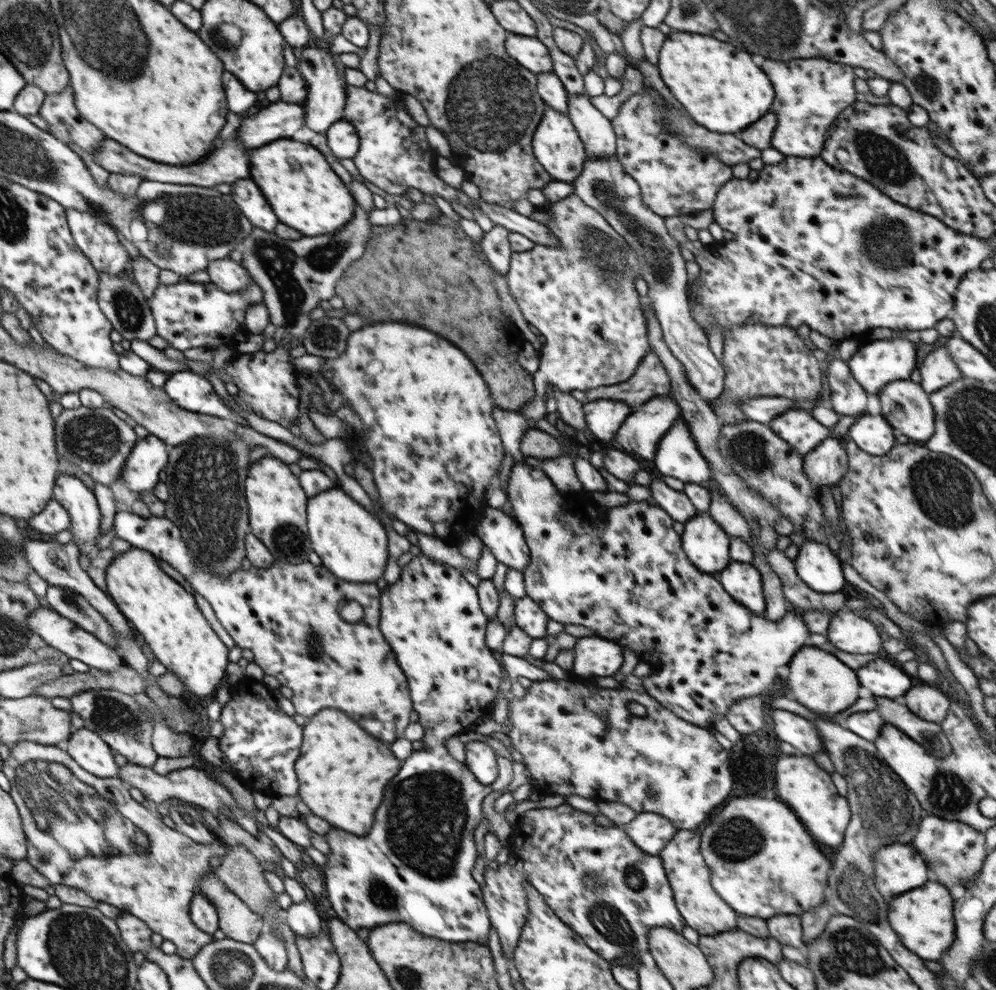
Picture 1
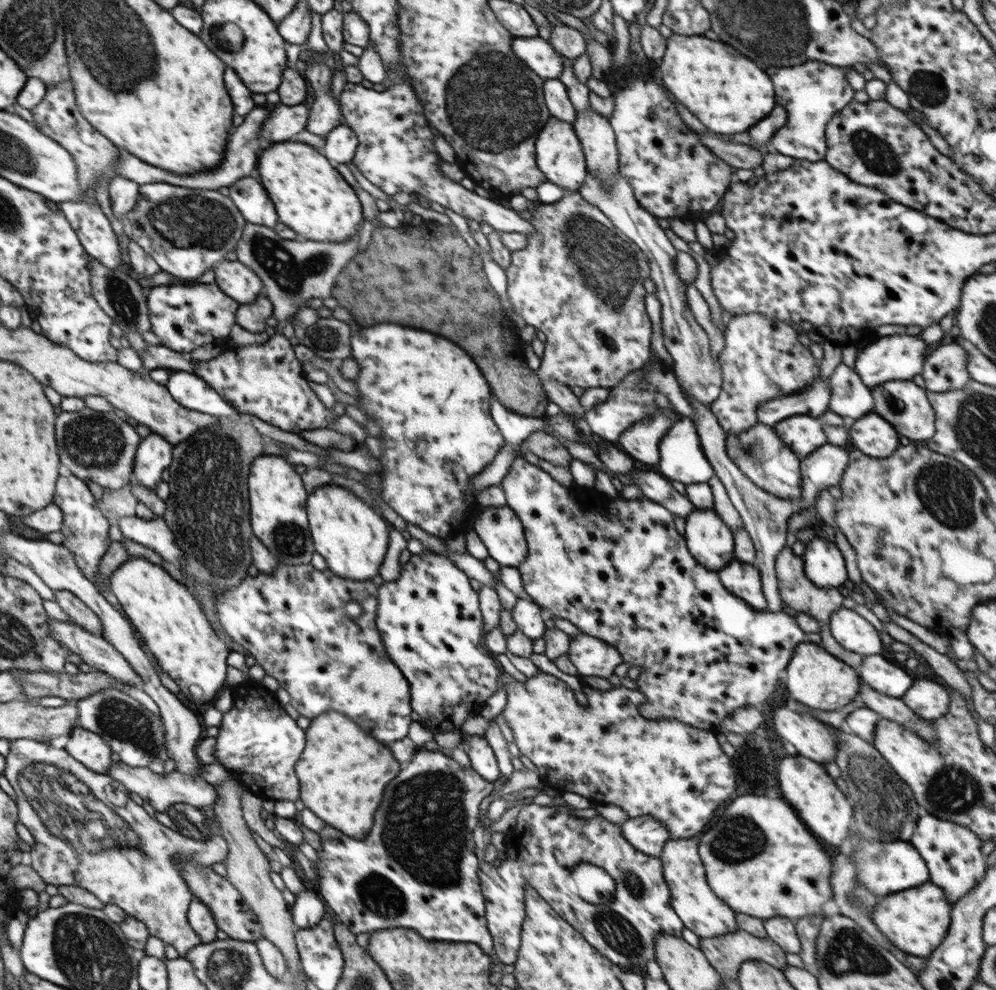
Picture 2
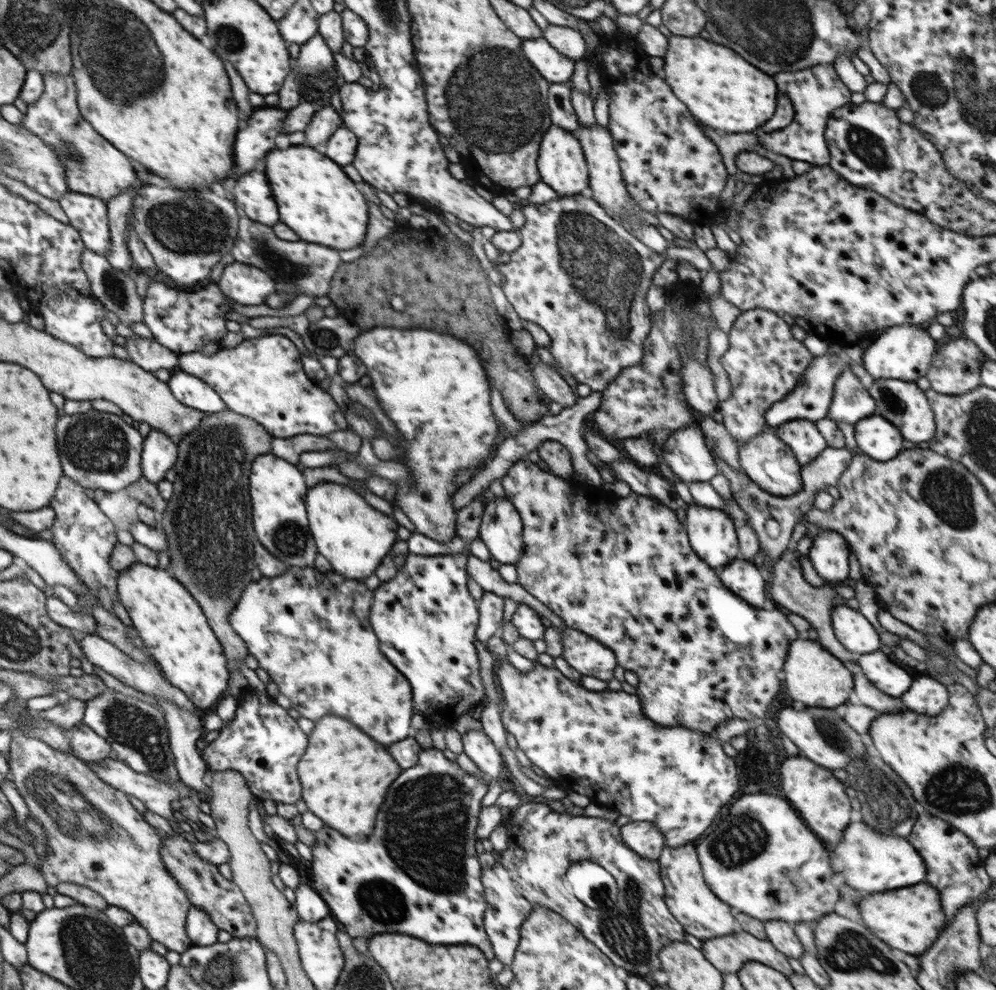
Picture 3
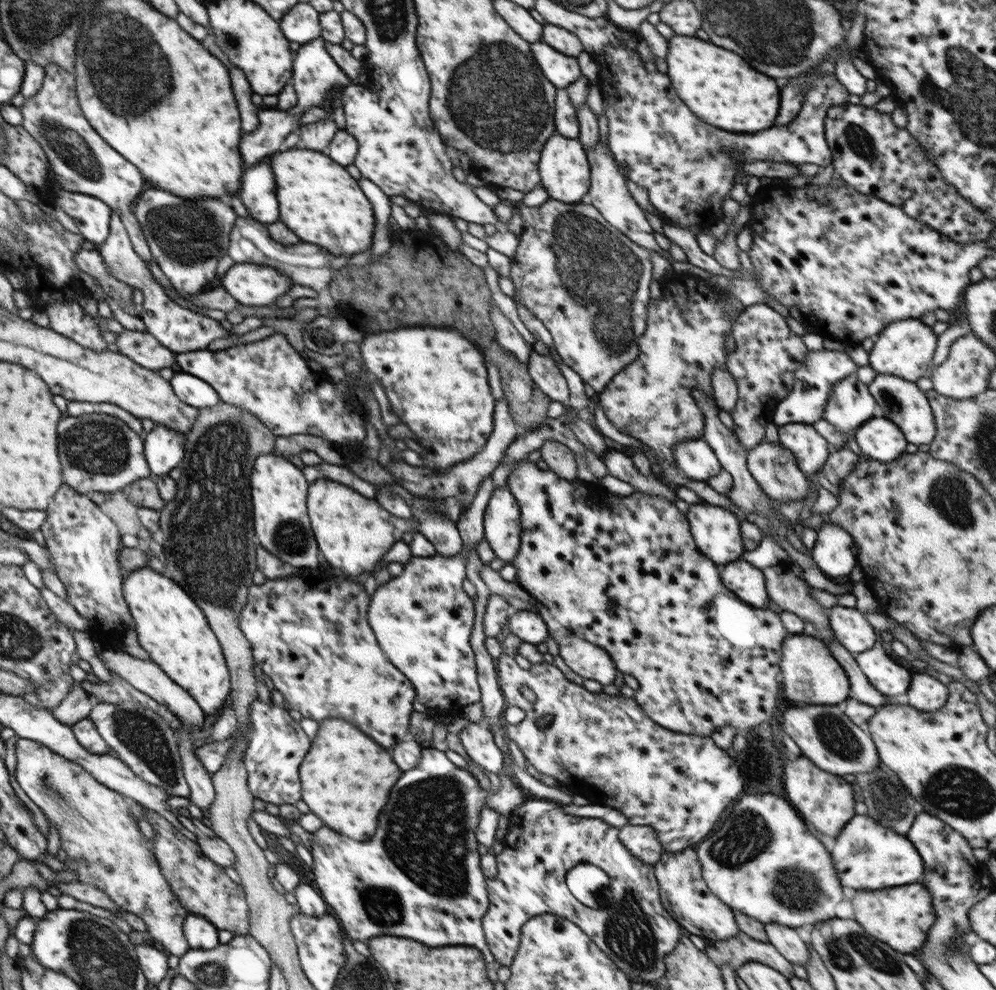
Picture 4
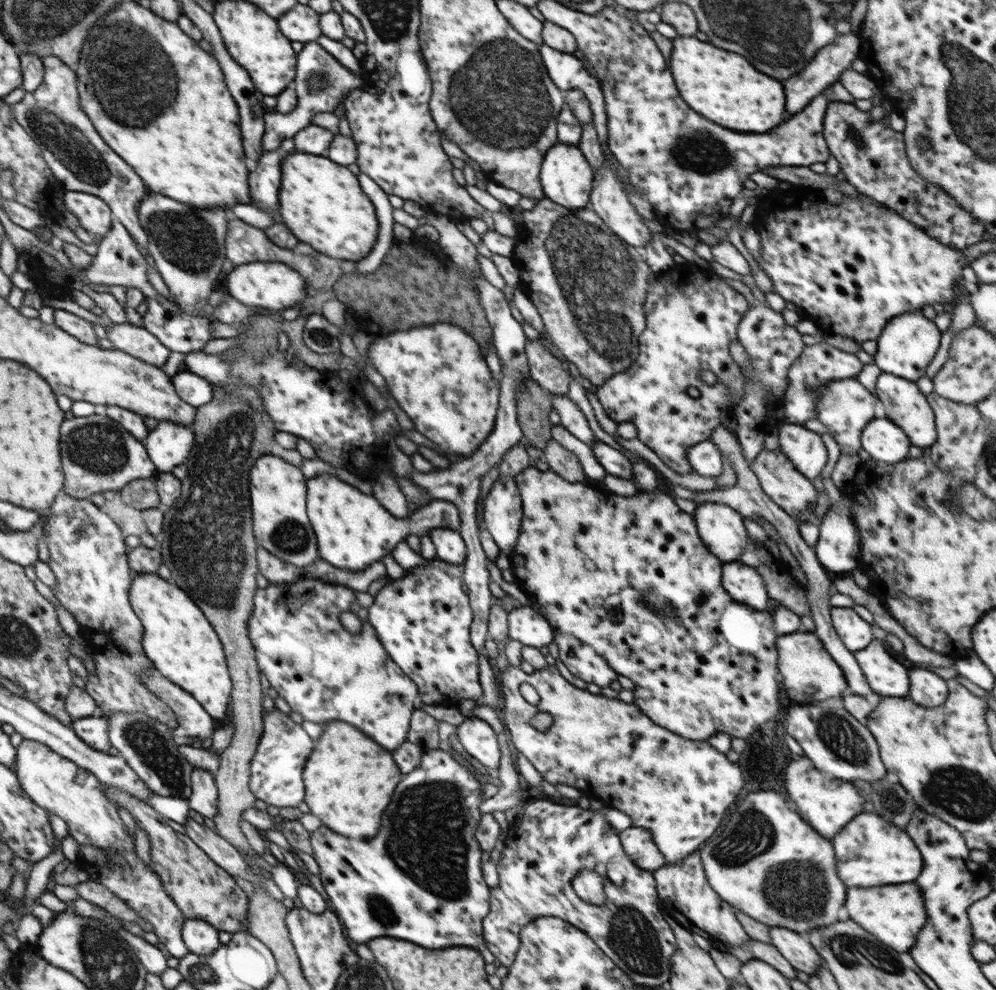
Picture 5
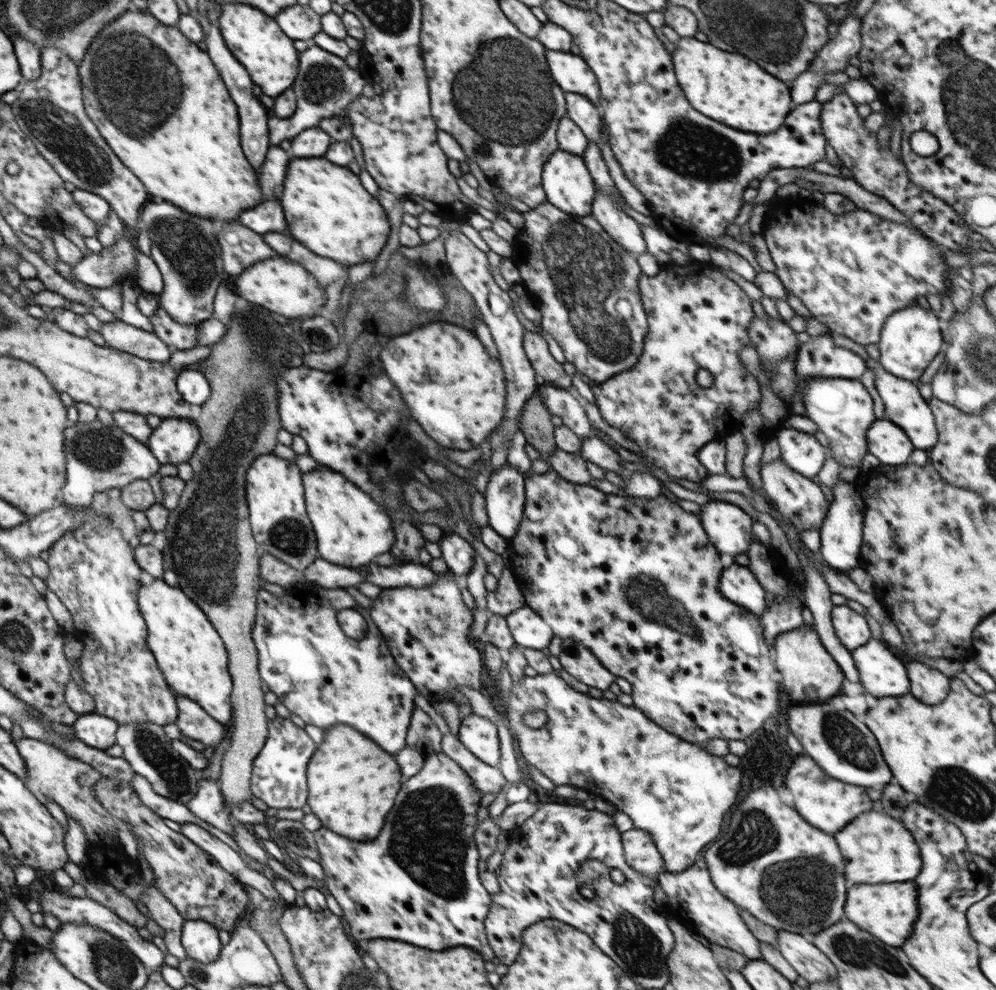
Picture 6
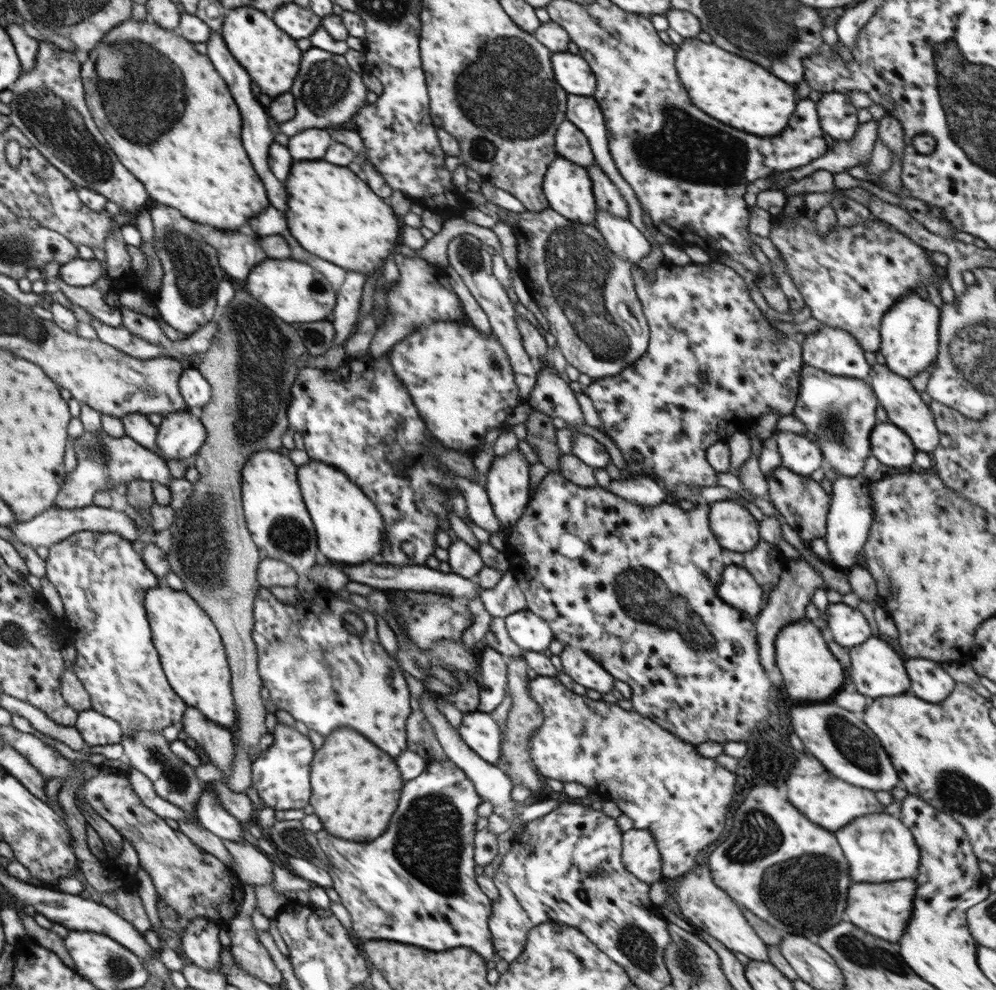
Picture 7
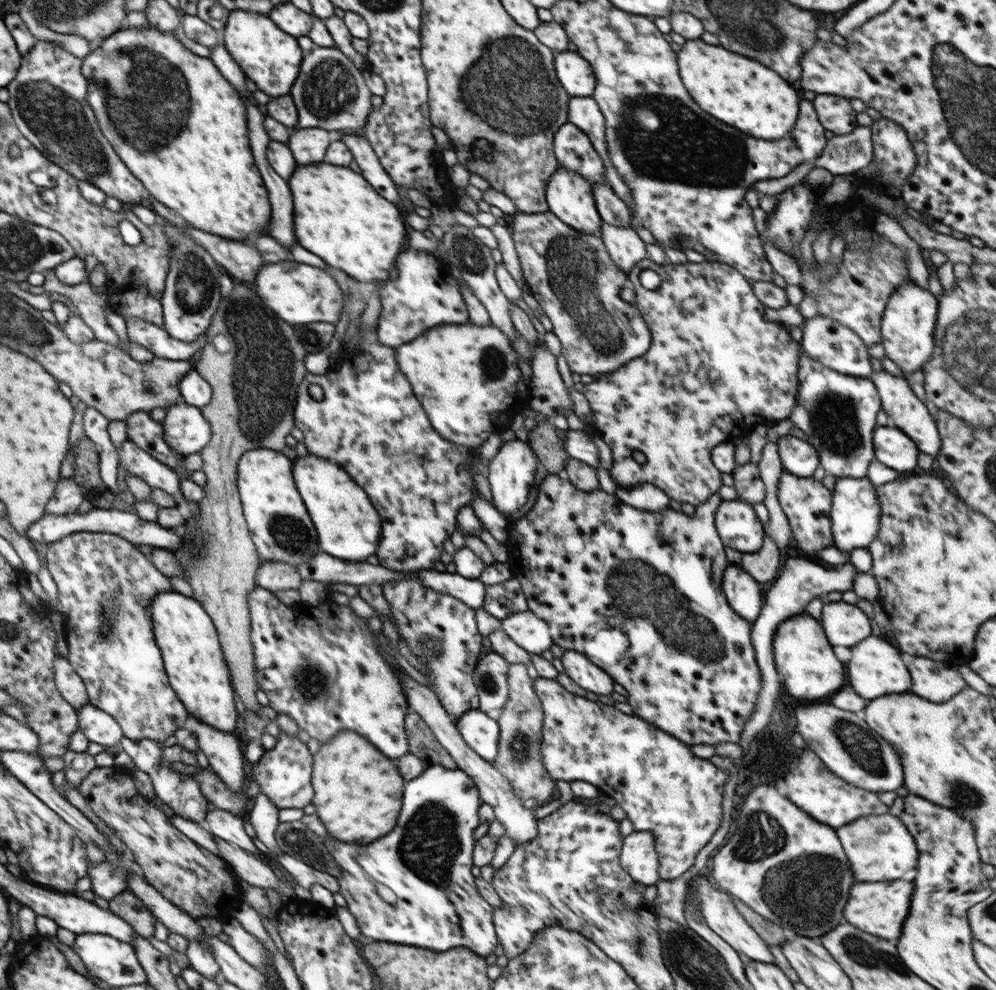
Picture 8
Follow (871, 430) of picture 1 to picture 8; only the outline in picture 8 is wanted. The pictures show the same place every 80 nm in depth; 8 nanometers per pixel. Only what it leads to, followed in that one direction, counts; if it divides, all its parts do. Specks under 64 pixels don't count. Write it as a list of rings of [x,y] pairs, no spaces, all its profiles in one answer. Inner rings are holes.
[[[877,426],[874,430],[875,458],[884,466],[897,470],[902,474],[917,472],[917,462],[920,450],[914,441],[893,427]]]

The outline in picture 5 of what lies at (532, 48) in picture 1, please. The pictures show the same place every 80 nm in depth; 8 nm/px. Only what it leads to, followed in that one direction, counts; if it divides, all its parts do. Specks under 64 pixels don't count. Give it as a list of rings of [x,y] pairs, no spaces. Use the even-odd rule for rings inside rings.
[[[540,44],[539,51],[548,76],[561,92],[578,89],[586,95],[592,109],[593,125],[597,130],[599,143],[606,144],[609,135],[607,116],[598,79],[588,72],[585,61],[574,54],[560,52],[546,44]]]

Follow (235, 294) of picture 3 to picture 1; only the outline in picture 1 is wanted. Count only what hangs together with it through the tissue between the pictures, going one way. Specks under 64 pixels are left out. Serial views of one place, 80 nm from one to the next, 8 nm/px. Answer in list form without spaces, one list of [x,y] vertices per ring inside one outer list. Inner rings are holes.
[[[230,257],[213,260],[206,270],[212,283],[226,293],[244,293],[244,289],[253,281],[249,272],[241,263]]]

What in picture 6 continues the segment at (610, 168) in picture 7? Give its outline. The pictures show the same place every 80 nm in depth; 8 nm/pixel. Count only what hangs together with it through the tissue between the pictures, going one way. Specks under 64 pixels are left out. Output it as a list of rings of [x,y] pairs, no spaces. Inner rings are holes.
[[[568,92],[565,94],[565,101],[569,119],[582,129],[589,142],[595,142],[599,147],[603,127],[599,108],[582,94]]]

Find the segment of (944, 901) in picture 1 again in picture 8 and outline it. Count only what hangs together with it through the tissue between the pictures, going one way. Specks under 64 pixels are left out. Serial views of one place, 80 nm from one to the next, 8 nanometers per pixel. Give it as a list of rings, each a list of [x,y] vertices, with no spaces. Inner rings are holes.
[[[890,880],[890,882],[866,882],[866,884],[854,884],[850,888],[850,898],[846,902],[844,908],[844,918],[874,936],[892,940],[898,938],[902,932],[902,922],[908,916],[908,908],[910,908],[910,898],[914,892],[914,884],[912,882],[904,882],[904,880]]]

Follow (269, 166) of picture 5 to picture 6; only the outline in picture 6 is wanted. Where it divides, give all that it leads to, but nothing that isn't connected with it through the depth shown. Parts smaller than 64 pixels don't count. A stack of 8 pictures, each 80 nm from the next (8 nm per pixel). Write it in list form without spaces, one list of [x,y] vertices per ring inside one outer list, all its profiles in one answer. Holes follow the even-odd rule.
[[[272,146],[268,150],[266,162],[262,164],[262,174],[260,174],[260,186],[262,186],[262,192],[264,192],[264,200],[274,200],[272,198],[274,188],[284,182],[288,162],[290,162],[290,158],[282,148]]]

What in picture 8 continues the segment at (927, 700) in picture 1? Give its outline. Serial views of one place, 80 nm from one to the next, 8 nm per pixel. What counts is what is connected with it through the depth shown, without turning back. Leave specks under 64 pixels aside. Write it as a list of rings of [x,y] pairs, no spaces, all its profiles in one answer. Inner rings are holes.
[[[914,658],[908,664],[912,674],[912,693],[936,704],[954,698],[967,687],[967,682],[956,670],[955,663],[938,662],[928,658]]]

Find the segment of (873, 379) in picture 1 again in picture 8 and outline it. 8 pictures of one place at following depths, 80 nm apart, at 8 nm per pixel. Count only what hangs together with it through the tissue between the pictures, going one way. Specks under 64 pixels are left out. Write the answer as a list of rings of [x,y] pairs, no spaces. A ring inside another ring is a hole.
[[[904,281],[890,296],[881,321],[881,343],[886,350],[886,358],[898,365],[904,374],[922,371],[932,358],[935,345],[937,299],[930,290],[920,288],[914,281]]]

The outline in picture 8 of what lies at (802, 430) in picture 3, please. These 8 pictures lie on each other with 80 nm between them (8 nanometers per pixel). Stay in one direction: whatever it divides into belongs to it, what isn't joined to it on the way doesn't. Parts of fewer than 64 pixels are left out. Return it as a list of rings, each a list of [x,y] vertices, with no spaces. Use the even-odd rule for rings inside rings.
[[[788,434],[776,443],[784,471],[806,478],[812,477],[815,470],[821,466],[818,452],[808,441]]]

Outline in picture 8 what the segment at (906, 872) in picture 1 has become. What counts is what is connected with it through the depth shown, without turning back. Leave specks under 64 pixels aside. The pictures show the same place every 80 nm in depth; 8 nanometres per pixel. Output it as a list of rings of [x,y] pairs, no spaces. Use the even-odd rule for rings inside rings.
[[[864,816],[848,826],[836,828],[836,832],[844,852],[848,854],[856,882],[896,880],[902,878],[908,870],[916,871],[919,859],[916,842],[897,816]]]

